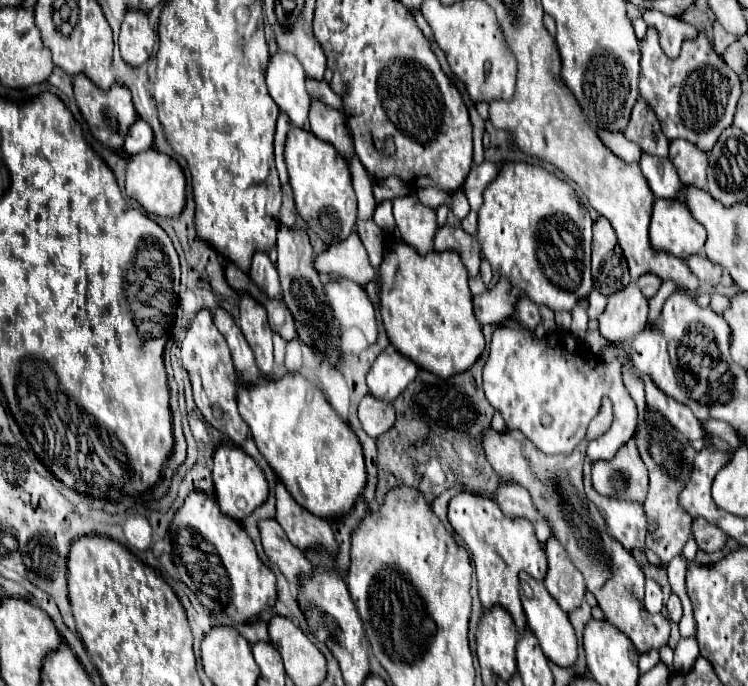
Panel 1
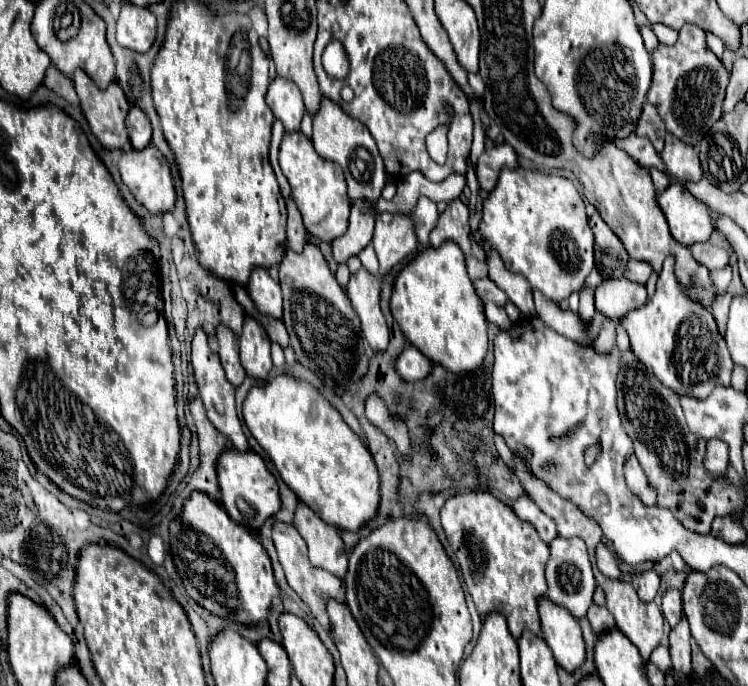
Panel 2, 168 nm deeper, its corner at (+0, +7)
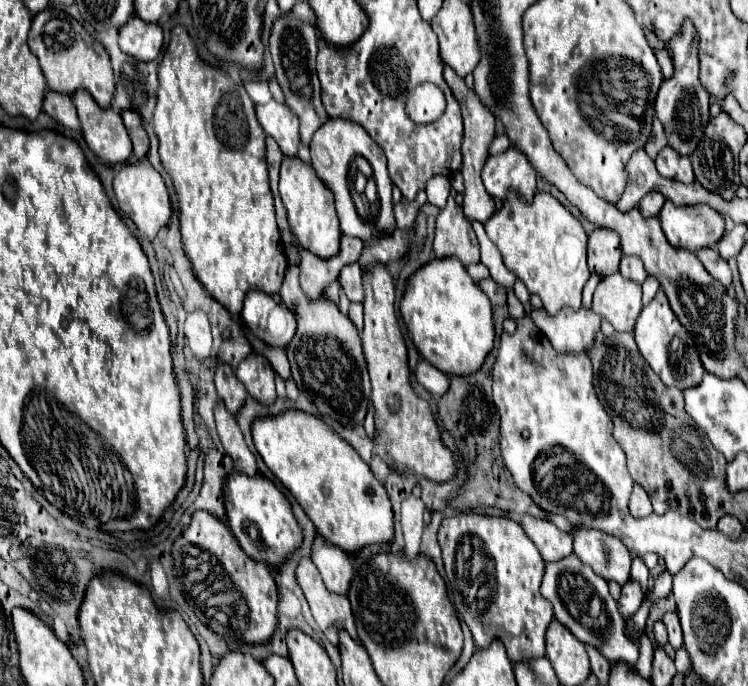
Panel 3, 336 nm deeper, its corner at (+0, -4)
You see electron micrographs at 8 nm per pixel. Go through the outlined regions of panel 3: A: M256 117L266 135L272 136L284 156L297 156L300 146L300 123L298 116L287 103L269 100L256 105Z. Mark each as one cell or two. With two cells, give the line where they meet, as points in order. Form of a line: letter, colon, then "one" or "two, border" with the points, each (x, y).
A: one

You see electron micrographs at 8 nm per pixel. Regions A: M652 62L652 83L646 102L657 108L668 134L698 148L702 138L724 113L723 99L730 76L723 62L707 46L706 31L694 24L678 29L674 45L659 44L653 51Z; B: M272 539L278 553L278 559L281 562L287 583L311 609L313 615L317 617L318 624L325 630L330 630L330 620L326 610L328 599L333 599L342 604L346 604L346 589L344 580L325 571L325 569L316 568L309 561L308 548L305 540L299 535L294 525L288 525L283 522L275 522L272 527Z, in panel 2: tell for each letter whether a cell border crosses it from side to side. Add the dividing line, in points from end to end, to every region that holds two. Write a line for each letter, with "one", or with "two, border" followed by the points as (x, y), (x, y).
A: one
B: one

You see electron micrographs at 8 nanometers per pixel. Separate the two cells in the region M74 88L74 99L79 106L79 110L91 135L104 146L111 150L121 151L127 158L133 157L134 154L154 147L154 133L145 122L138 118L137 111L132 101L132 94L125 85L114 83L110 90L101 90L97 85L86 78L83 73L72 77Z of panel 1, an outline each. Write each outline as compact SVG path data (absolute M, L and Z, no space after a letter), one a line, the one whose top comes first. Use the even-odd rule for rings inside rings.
M83 73L72 77L74 88L74 99L79 106L79 110L91 135L104 146L108 146L111 150L121 151L124 145L126 133L131 125L138 120L138 114L132 101L132 94L125 85L114 83L110 90L101 90L97 85L86 78Z
M138 118L126 133L122 152L127 158L130 158L134 154L147 150L150 147L154 147L153 130L145 120Z

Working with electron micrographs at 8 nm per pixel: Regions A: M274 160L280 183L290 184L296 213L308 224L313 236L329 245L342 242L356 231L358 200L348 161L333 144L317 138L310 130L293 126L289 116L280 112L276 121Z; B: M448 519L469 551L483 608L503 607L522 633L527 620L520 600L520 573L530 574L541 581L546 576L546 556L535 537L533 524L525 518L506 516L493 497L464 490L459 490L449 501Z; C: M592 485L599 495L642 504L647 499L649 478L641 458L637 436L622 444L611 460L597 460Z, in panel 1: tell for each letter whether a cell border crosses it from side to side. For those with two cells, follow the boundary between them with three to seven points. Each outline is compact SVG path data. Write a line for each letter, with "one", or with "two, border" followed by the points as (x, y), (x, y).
A: two, border (291, 124), (283, 145), (283, 159), (287, 170), (288, 182)
B: one
C: one

